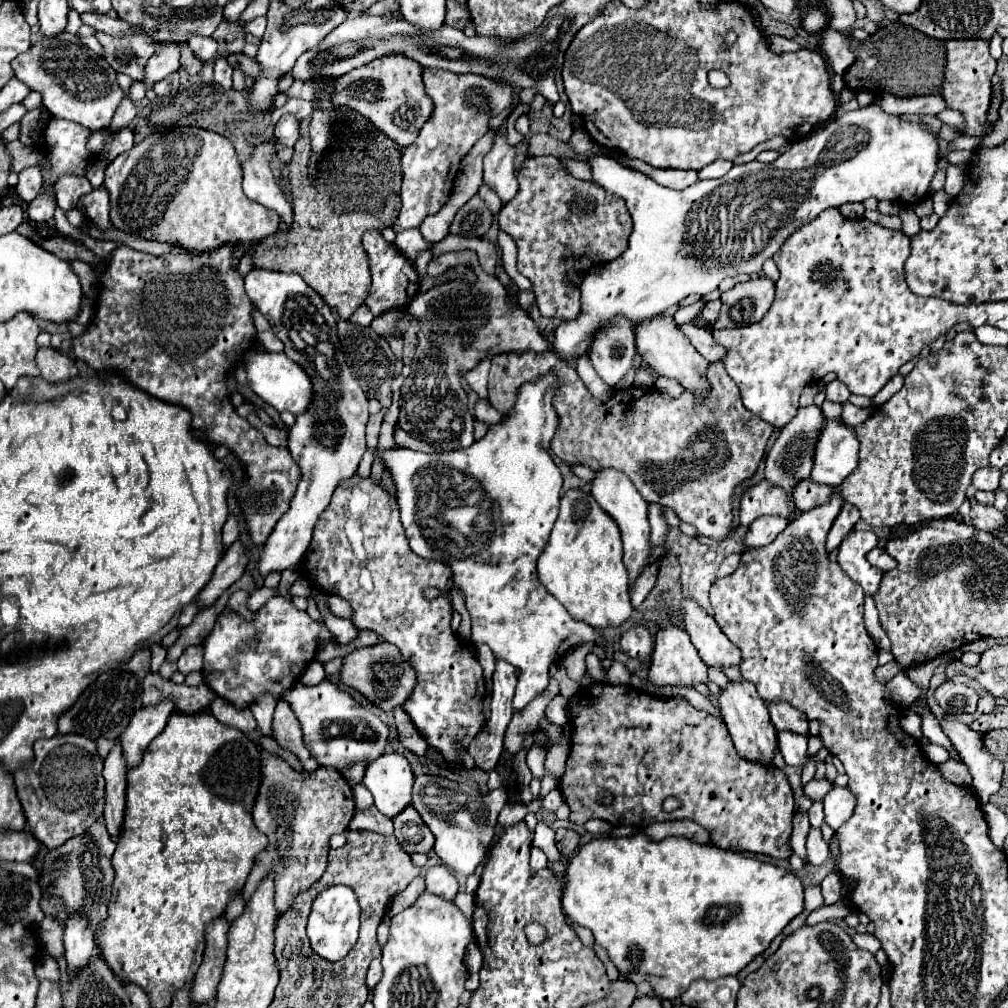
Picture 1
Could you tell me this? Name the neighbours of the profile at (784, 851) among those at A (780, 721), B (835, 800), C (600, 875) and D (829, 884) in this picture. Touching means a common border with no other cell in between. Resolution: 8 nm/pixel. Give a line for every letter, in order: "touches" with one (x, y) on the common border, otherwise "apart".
A: apart
B: apart
C: touches (725, 849)
D: apart

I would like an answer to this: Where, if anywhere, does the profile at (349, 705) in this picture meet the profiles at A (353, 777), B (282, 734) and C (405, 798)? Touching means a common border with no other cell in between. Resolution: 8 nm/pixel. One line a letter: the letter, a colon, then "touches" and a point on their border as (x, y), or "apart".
A: touches (354, 762)
B: touches (300, 730)
C: touches (377, 757)

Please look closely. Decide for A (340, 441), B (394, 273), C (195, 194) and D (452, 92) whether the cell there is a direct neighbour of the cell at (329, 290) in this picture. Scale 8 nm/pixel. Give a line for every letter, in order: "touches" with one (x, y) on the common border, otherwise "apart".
A: touches (305, 283)
B: touches (367, 259)
C: touches (268, 235)
D: touches (400, 187)

